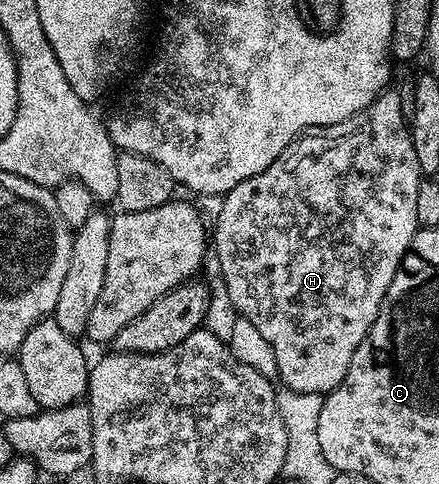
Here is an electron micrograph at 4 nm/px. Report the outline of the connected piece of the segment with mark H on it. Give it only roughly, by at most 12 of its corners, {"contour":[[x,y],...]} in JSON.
{"contour":[[405,97],[227,192],[213,252],[298,393],[339,386],[417,223]]}

